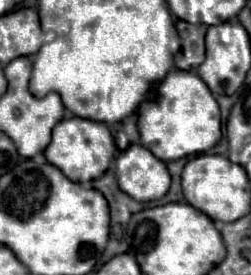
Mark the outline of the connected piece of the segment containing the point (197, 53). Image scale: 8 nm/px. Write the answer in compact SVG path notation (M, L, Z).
M177 21L177 31L183 43L175 56L176 67L185 71L197 69L205 57L205 29L187 21Z

